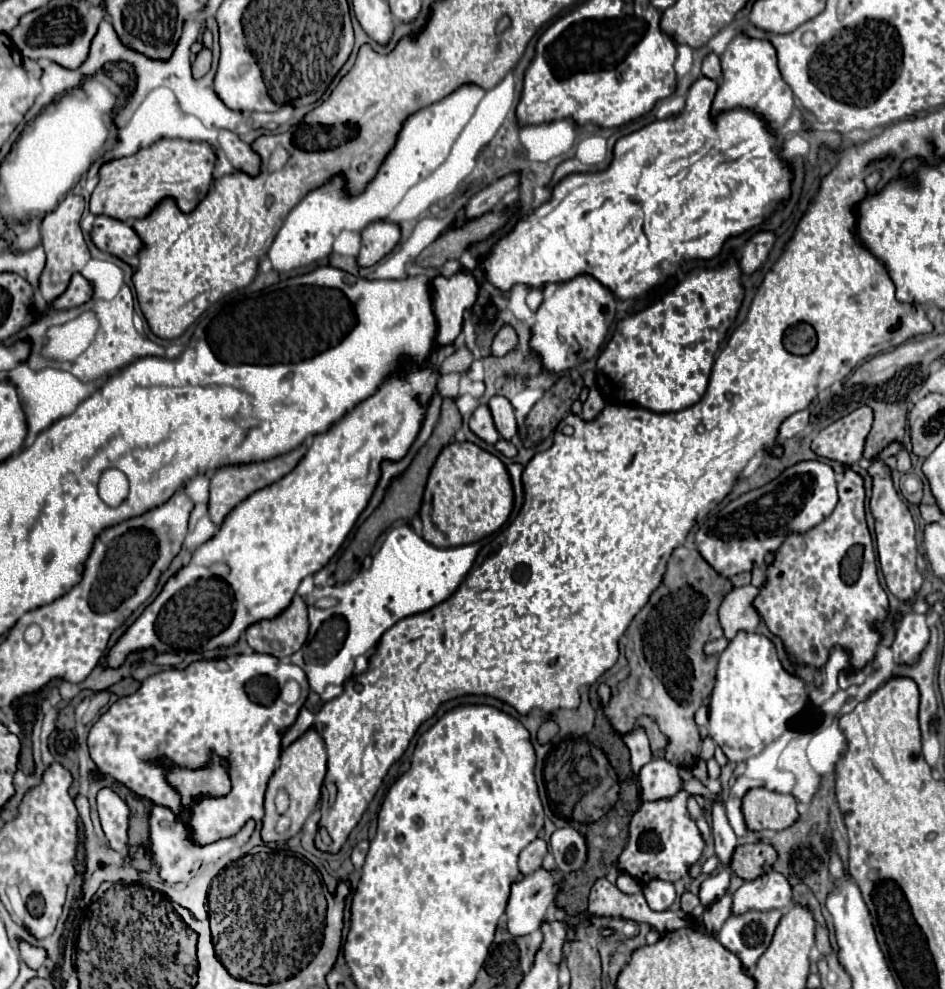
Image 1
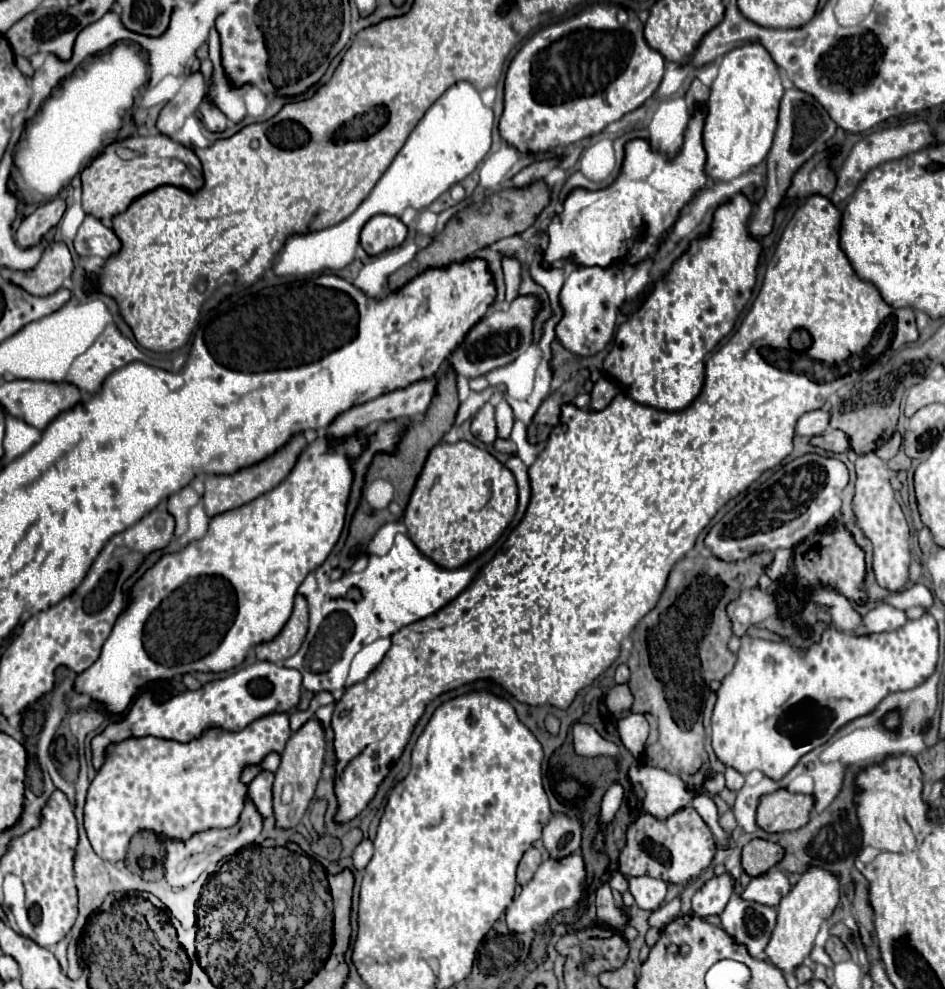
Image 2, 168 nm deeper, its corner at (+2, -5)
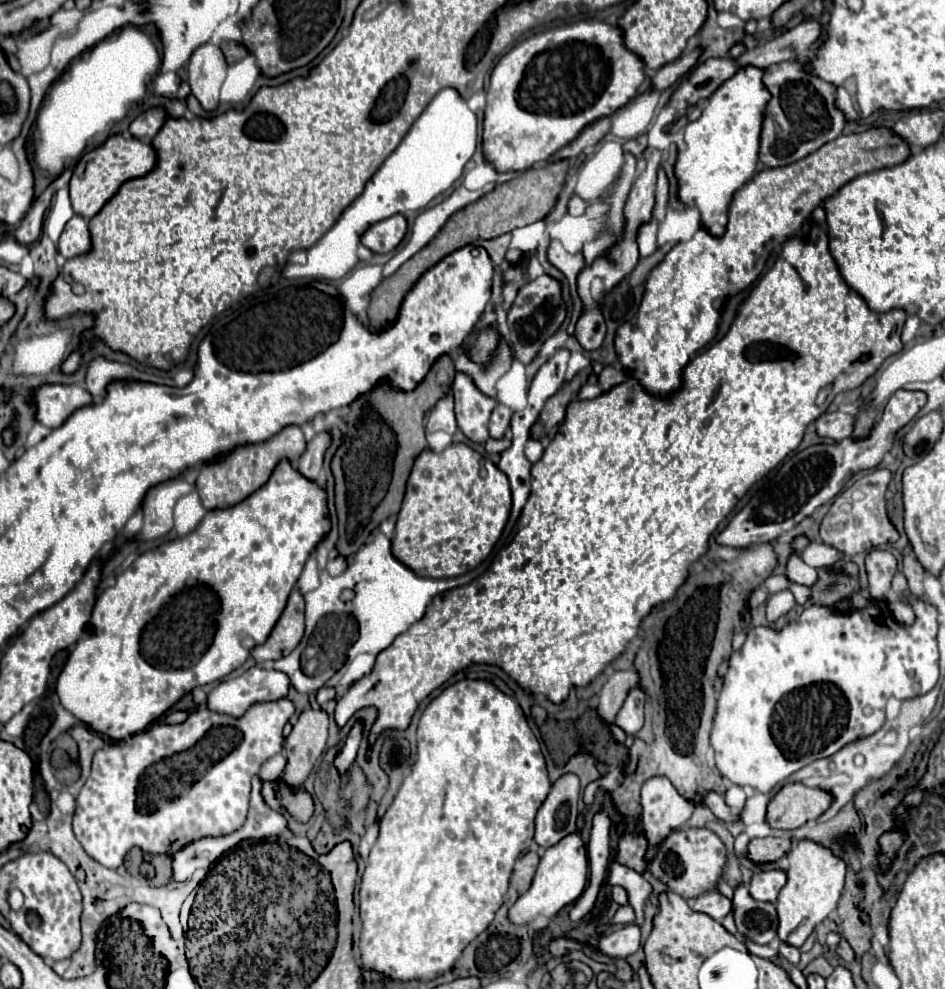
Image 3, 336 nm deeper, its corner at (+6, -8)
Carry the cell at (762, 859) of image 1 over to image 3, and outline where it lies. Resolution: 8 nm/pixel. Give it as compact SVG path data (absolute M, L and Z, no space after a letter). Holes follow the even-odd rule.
M754 838L748 844L748 858L754 862L776 862L782 856L790 852L790 840L788 838Z

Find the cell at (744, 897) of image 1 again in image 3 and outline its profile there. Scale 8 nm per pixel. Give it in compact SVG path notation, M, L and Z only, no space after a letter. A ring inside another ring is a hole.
M764 870L756 872L750 882L750 894L756 900L764 902L776 902L778 892L786 884L786 872L784 870Z

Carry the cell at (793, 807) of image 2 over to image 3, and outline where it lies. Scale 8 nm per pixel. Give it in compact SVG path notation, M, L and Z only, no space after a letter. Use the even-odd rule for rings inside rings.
M802 782L786 784L780 788L780 792L772 798L768 804L768 822L772 828L782 828L782 830L794 830L806 824L808 820L816 820L822 812L826 812L832 804L832 794L822 788L808 788Z

